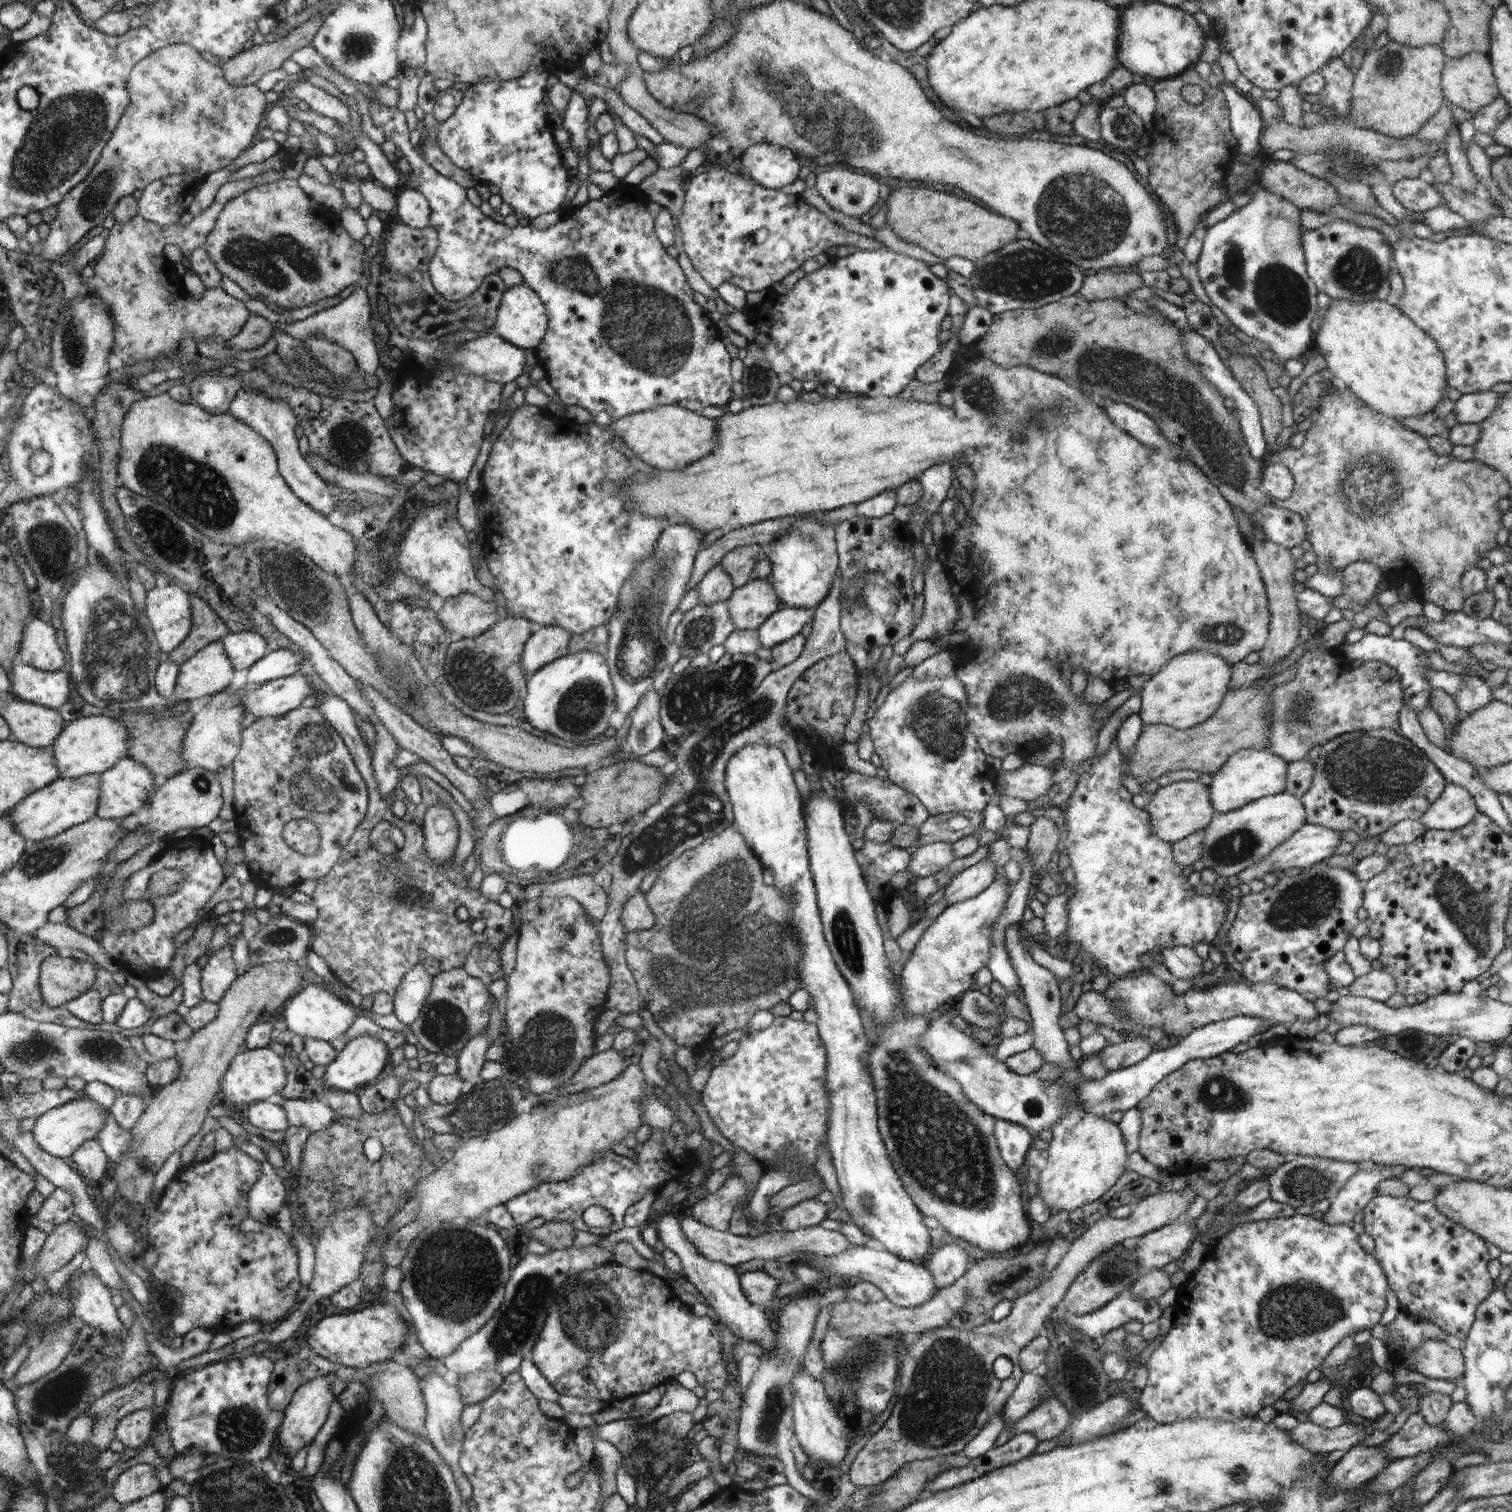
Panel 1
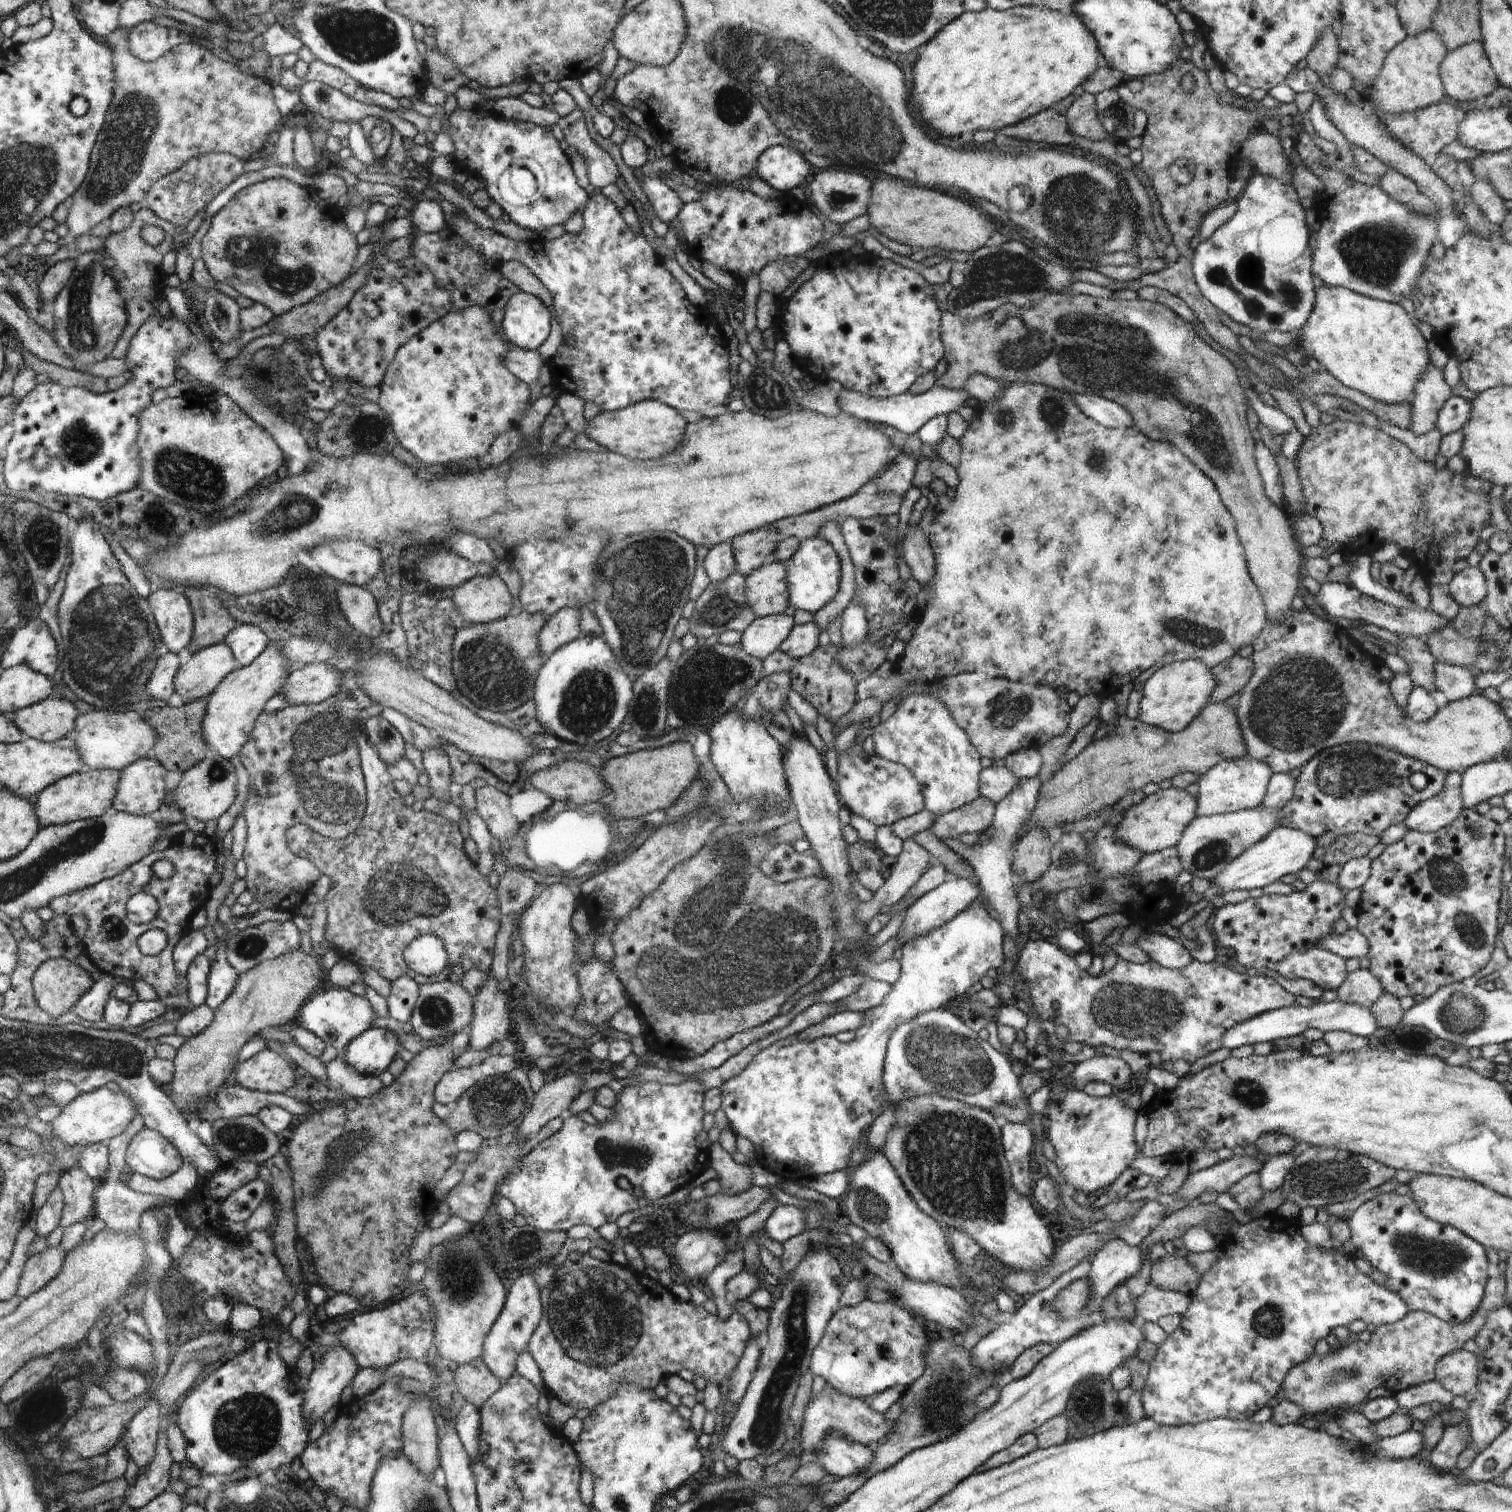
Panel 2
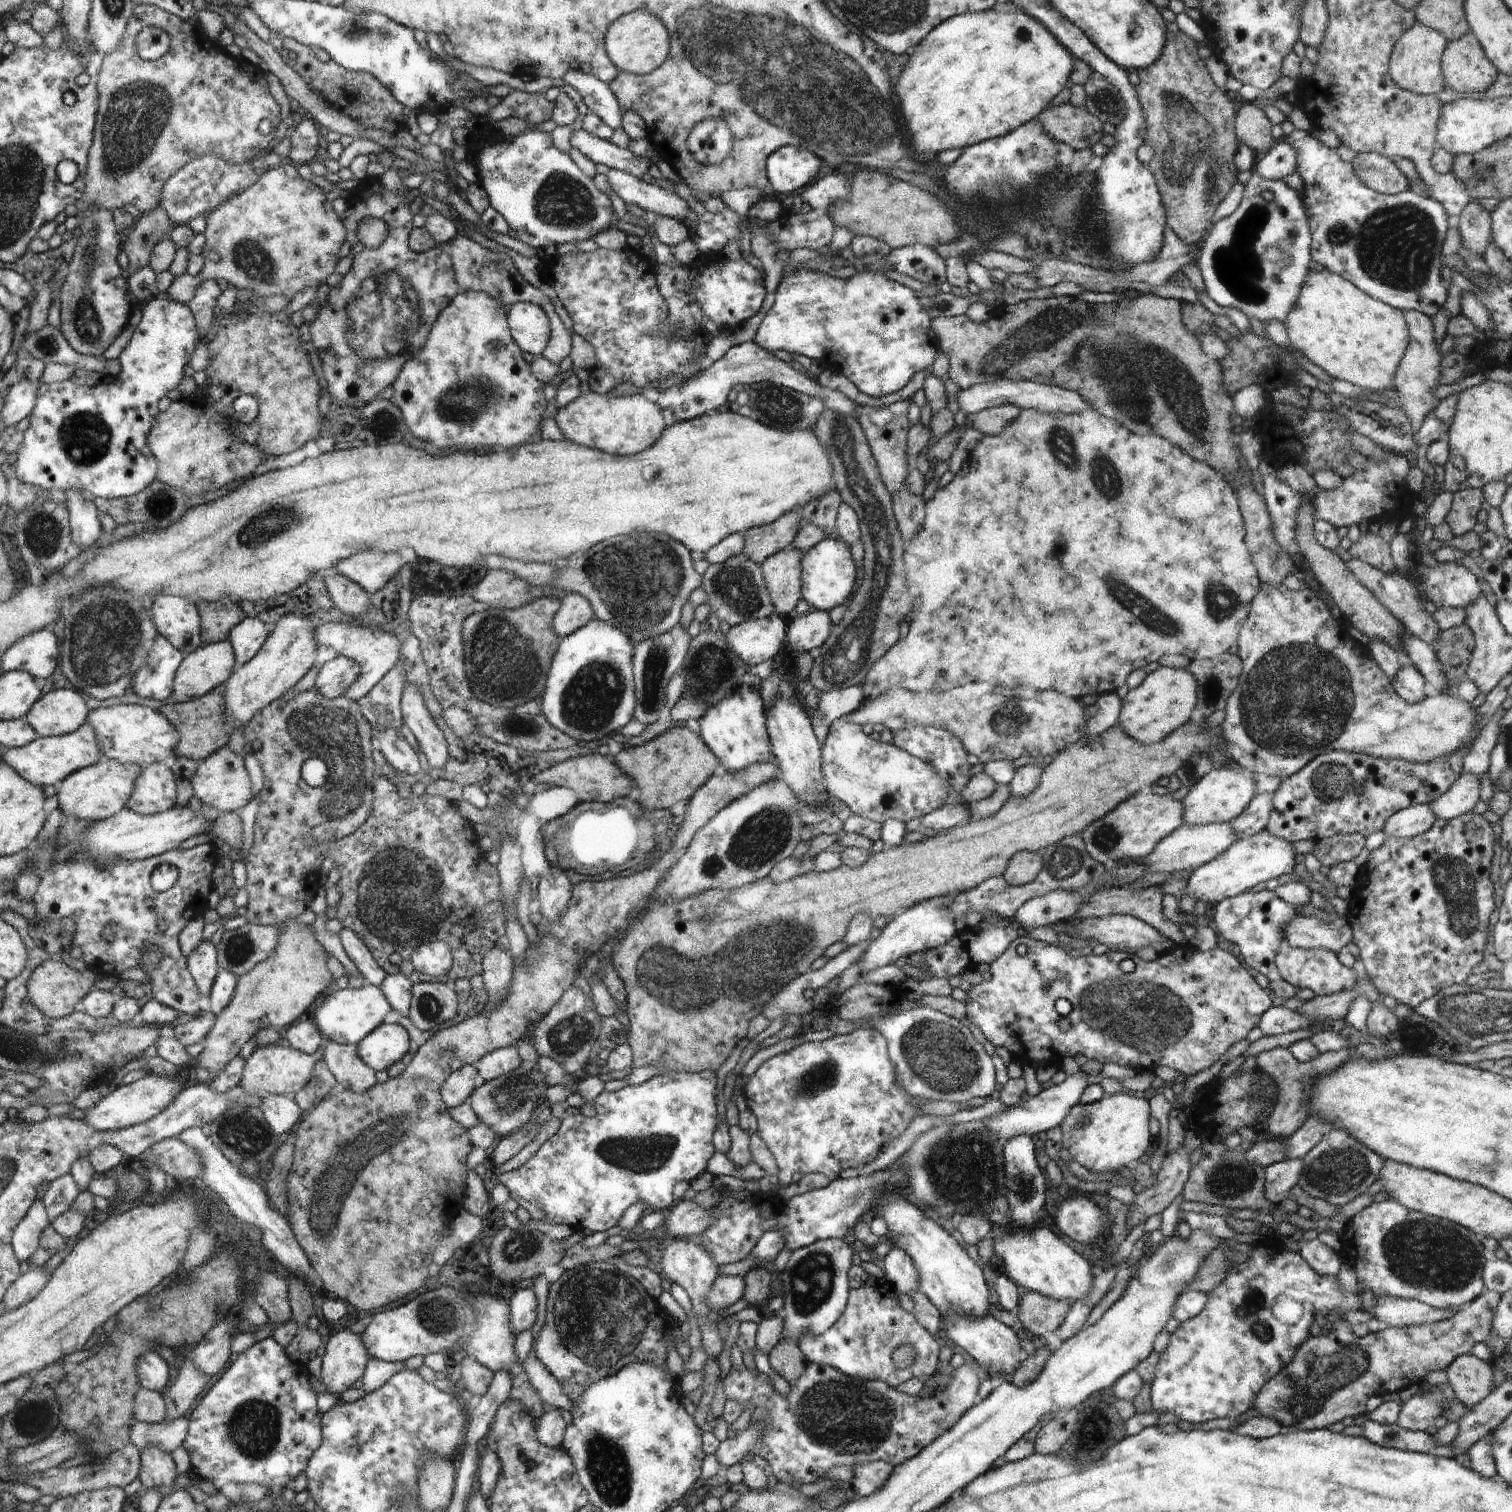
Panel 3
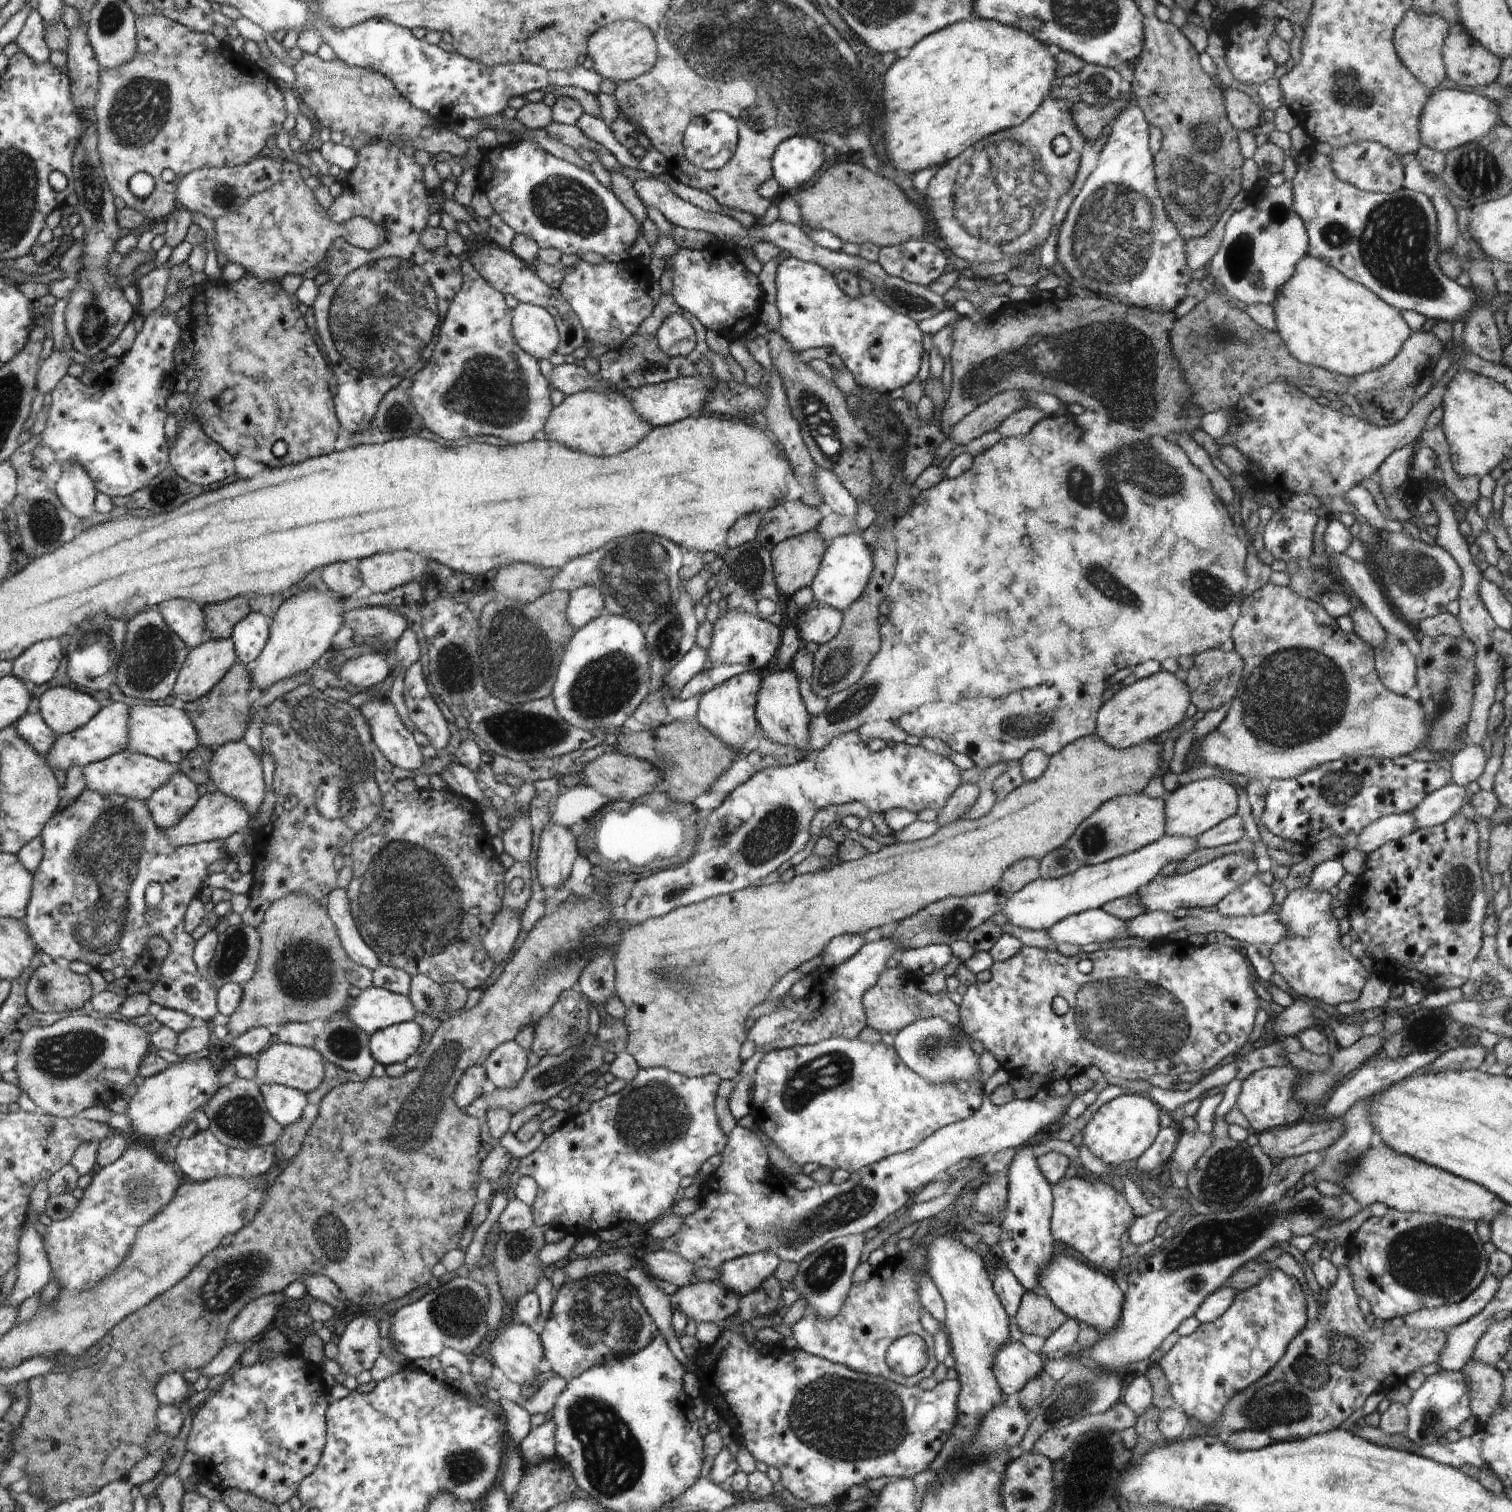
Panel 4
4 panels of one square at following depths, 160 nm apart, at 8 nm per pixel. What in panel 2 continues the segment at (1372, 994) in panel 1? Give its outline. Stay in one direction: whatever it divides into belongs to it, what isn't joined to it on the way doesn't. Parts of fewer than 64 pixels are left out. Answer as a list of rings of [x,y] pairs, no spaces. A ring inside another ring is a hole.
[[[1360,967],[1348,973],[1346,980],[1337,990],[1337,999],[1369,1009],[1382,993],[1380,981],[1368,969]]]

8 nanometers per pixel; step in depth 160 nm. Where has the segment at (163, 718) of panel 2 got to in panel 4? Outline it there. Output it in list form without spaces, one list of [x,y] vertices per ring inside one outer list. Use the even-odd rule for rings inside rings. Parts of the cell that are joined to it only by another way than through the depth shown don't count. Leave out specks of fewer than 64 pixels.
[[[236,662],[231,670],[224,675],[215,687],[202,699],[190,701],[183,708],[196,724],[197,732],[200,732],[200,744],[208,748],[216,749],[223,744],[242,740],[247,732],[248,714],[250,714],[250,700],[248,692],[253,686],[251,672],[242,663]]]

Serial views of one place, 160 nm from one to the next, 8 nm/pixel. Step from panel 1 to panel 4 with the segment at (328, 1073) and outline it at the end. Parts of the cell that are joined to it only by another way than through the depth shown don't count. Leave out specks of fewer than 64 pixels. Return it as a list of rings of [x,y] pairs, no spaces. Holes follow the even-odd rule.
[[[406,1021],[383,1028],[369,1036],[368,1047],[376,1062],[385,1067],[404,1063],[422,1042],[422,1028],[415,1021]]]

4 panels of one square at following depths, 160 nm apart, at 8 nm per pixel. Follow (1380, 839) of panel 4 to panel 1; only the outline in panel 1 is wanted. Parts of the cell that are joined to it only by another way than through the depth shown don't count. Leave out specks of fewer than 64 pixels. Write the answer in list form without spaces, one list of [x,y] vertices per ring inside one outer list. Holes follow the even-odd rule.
[[[1447,783],[1442,794],[1426,809],[1426,812],[1419,818],[1419,821],[1426,829],[1454,830],[1464,826],[1478,813],[1477,804],[1472,795],[1459,784]]]

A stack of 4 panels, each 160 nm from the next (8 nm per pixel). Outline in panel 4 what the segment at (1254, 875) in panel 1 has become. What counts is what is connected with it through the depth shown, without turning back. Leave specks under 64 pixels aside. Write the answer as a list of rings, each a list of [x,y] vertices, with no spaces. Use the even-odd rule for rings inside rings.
[[[1234,853],[1214,859],[1194,870],[1172,873],[1165,877],[1158,875],[1136,891],[1139,905],[1145,913],[1160,911],[1168,914],[1177,908],[1214,908],[1228,893],[1256,875],[1257,870],[1254,854]]]

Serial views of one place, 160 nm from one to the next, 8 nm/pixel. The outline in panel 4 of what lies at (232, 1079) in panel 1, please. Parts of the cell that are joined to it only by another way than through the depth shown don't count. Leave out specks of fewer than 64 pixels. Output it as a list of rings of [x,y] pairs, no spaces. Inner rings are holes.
[[[273,1040],[267,1049],[257,1055],[257,1075],[262,1083],[278,1083],[310,1094],[321,1086],[325,1078],[325,1062],[316,1054],[314,1047],[303,1047],[295,1044],[281,1043]]]

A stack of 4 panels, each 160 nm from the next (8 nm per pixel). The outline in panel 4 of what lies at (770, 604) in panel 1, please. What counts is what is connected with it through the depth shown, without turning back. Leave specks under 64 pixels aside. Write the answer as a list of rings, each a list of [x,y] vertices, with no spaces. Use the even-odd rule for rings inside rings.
[[[816,532],[796,535],[771,550],[775,583],[783,601],[812,584],[827,550],[828,543]]]

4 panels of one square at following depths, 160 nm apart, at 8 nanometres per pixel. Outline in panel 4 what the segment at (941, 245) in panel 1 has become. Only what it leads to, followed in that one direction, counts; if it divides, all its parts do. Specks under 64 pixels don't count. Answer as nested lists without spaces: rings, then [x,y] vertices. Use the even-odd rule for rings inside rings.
[[[836,162],[813,186],[803,188],[792,198],[797,198],[799,220],[804,227],[829,230],[843,242],[889,247],[908,239],[920,239],[924,232],[924,218],[916,204],[908,202],[894,182],[860,164]]]

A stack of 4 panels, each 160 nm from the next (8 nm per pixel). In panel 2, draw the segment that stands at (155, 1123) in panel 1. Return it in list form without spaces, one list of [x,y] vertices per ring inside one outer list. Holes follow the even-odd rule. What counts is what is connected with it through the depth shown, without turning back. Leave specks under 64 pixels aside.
[[[301,948],[259,962],[254,968],[243,973],[240,972],[235,990],[232,991],[230,998],[226,1000],[223,1006],[214,1011],[215,1018],[212,1024],[199,1035],[189,1037],[183,1046],[176,1051],[173,1060],[175,1073],[168,1090],[178,1110],[182,1114],[188,1114],[188,1117],[191,1118],[193,1110],[204,1099],[208,1098],[206,1092],[210,1092],[212,1088],[220,1088],[228,1080],[234,1066],[238,1066],[236,1064],[238,1052],[250,1038],[258,1035],[262,1029],[266,1027],[288,1028],[288,1022],[292,1022],[298,1016],[298,1010],[302,1008],[302,1004],[306,1003],[310,994],[318,988],[320,978],[322,978],[322,970],[320,970],[320,964],[316,962],[316,954],[306,954]]]

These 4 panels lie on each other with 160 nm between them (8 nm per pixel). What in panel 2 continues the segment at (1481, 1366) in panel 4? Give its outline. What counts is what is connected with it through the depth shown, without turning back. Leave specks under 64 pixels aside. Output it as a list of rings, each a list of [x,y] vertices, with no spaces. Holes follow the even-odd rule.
[[[1462,1348],[1436,1363],[1435,1379],[1454,1396],[1469,1398],[1477,1386],[1478,1366],[1477,1356]]]

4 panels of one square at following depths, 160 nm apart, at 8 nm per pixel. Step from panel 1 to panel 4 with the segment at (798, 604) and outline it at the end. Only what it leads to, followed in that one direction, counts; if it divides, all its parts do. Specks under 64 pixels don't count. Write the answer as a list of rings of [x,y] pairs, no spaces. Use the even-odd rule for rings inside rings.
[[[862,534],[842,535],[834,537],[828,543],[828,550],[823,556],[821,566],[815,580],[810,585],[815,604],[825,604],[843,611],[855,600],[861,598],[873,574],[872,547],[864,543]]]

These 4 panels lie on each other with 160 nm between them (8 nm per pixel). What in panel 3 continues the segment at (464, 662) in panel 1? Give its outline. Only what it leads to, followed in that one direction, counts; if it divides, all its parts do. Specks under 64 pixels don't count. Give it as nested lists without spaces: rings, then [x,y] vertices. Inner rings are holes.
[[[543,596],[517,609],[490,607],[466,618],[462,625],[465,673],[474,698],[514,708],[543,694],[561,640],[552,628],[561,604],[558,597]]]

